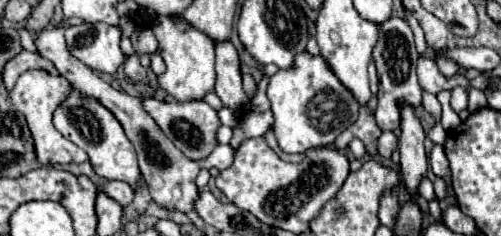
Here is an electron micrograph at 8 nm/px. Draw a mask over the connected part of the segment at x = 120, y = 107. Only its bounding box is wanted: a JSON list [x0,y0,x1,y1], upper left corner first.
[36,26,198,212]

